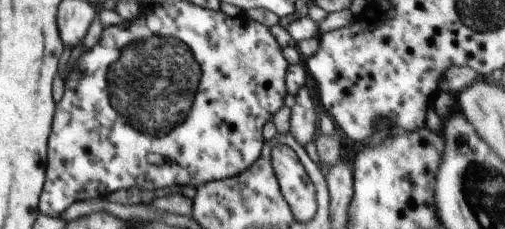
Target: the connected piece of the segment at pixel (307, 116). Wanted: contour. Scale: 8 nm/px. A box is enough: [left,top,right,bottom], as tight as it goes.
[290,86,318,147]

